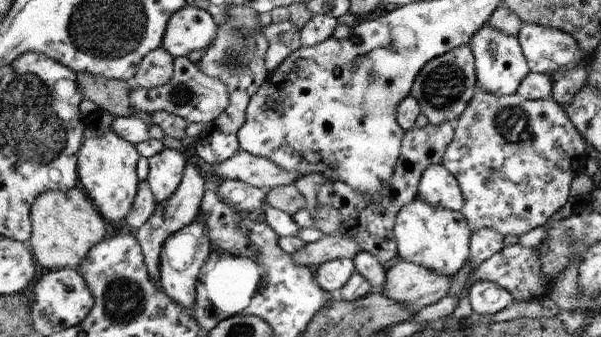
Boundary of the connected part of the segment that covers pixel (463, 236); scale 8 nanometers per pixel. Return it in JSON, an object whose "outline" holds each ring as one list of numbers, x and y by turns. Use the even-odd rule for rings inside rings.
{"outline":[[415,196,397,212,392,232,397,241,398,259,421,265,443,277,454,277,468,262,471,229,461,212,433,207]]}

